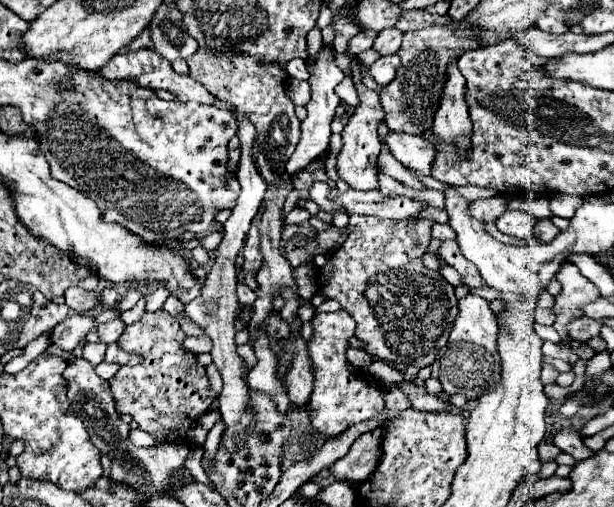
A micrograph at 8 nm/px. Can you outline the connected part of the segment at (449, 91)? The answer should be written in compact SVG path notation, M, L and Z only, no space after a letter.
M452 58L446 72L446 86L442 88L442 102L434 114L432 132L444 142L454 142L458 152L470 150L468 136L472 130L468 106L464 102L464 84L466 82L458 70L458 60Z

